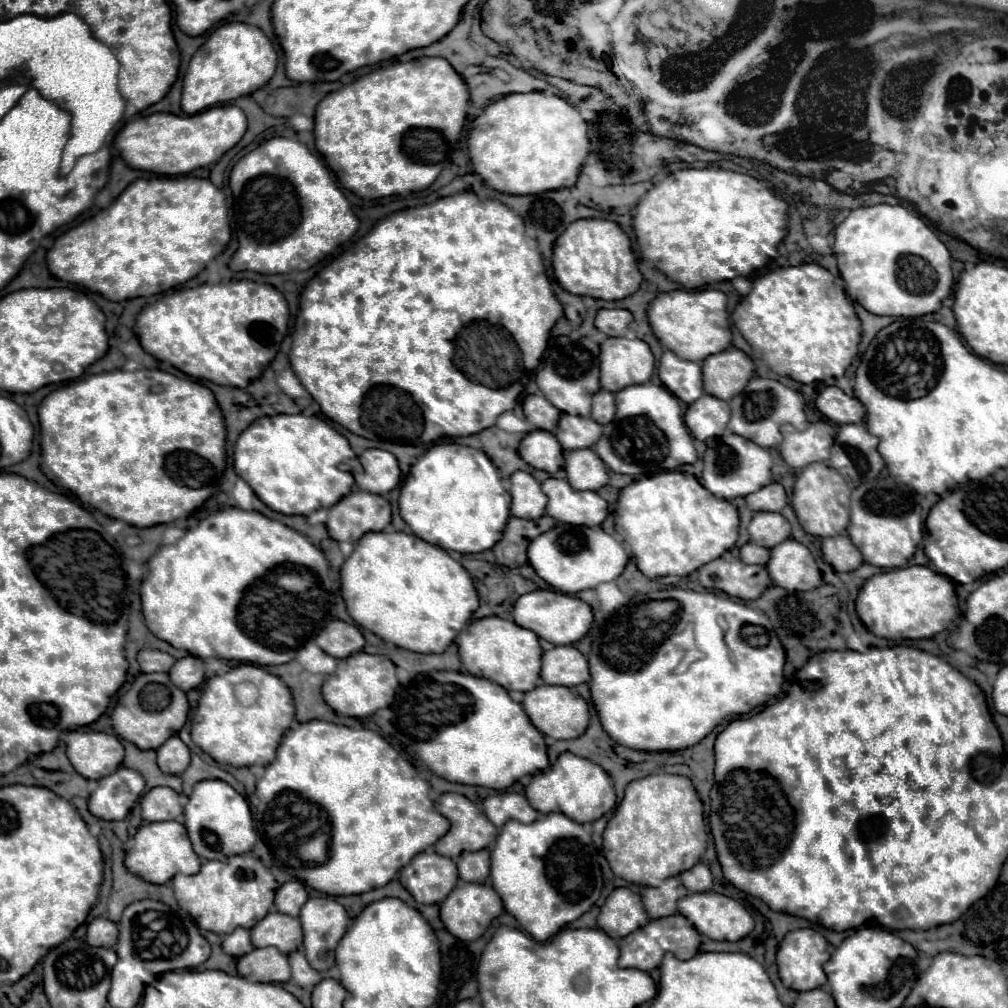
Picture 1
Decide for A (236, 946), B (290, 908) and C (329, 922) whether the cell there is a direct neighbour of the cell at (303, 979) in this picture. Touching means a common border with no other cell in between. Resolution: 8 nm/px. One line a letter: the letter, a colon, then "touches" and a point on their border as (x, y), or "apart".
A: apart
B: apart
C: touches (309, 962)

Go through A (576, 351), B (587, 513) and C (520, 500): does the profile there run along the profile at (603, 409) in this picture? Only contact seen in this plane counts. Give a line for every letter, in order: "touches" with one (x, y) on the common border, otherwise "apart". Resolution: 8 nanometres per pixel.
A: touches (590, 402)
B: apart
C: apart

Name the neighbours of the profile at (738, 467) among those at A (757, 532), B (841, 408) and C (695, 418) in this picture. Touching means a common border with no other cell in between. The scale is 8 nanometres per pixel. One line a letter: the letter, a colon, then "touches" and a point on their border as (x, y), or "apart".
A: apart
B: apart
C: touches (714, 437)

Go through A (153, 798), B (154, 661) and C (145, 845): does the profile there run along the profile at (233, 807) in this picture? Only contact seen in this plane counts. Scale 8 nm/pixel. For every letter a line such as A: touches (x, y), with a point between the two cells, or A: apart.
A: touches (182, 809)
B: apart
C: touches (190, 841)

